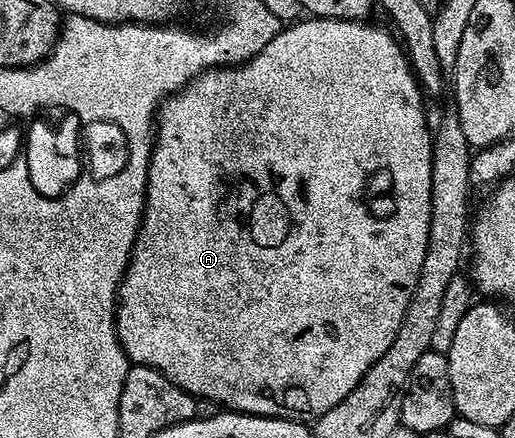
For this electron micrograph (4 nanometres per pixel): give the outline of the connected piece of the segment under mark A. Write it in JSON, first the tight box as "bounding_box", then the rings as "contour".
{"bounding_box":[116,18,433,422],"contour":[[[304,18],[304,19],[305,19],[305,20],[301,20],[301,19],[298,19],[298,20],[297,20],[297,21],[296,21],[296,22],[293,22],[293,23],[297,23],[297,22],[298,22],[298,24],[293,24],[293,25],[291,25],[291,26],[290,26],[290,28],[289,28],[289,25],[288,25],[288,26],[285,26],[285,27],[282,27],[282,29],[281,29],[281,31],[280,31],[280,32],[277,32],[277,33],[276,33],[276,34],[275,34],[275,38],[271,38],[271,42],[267,42],[267,46],[263,46],[263,50],[259,50],[259,54],[255,54],[255,55],[254,55],[254,56],[252,56],[252,58],[251,58],[251,59],[250,59],[250,60],[246,60],[246,61],[245,61],[245,63],[243,63],[243,64],[235,64],[235,65],[232,65],[232,66],[222,66],[222,67],[219,67],[219,68],[206,68],[206,69],[205,69],[205,71],[204,71],[204,72],[201,72],[201,73],[200,73],[200,74],[198,74],[198,76],[197,76],[197,77],[195,77],[195,78],[194,78],[194,79],[193,79],[193,80],[190,80],[190,81],[189,81],[189,83],[188,83],[188,84],[184,84],[184,85],[183,85],[183,86],[182,86],[182,88],[180,88],[180,89],[179,89],[179,90],[178,90],[178,92],[174,92],[174,93],[172,93],[172,94],[170,94],[170,95],[168,95],[168,96],[166,96],[166,97],[165,97],[165,99],[164,99],[164,100],[162,100],[162,101],[161,101],[161,103],[160,103],[160,105],[159,105],[159,107],[158,107],[158,110],[157,110],[157,114],[156,114],[156,117],[155,117],[155,139],[154,139],[154,142],[153,142],[153,153],[152,153],[152,154],[151,154],[151,158],[150,158],[150,159],[149,159],[149,173],[148,173],[148,174],[147,174],[147,186],[146,186],[146,187],[145,187],[145,209],[144,209],[144,210],[143,210],[143,214],[142,214],[142,215],[141,215],[141,225],[140,225],[140,226],[139,226],[139,230],[138,230],[138,231],[137,231],[137,237],[136,237],[136,238],[135,238],[135,242],[134,242],[134,243],[133,243],[133,249],[132,249],[132,250],[131,250],[131,254],[130,254],[130,255],[129,255],[129,264],[128,264],[128,266],[127,266],[127,267],[125,267],[125,273],[124,273],[124,274],[123,274],[123,278],[122,278],[122,279],[121,279],[121,285],[119,285],[119,287],[117,287],[117,310],[116,310],[116,314],[117,314],[117,343],[119,343],[119,344],[121,344],[121,346],[122,346],[122,348],[123,348],[123,350],[124,350],[124,351],[125,351],[125,353],[126,353],[126,354],[127,354],[127,358],[128,358],[128,359],[129,359],[129,360],[130,360],[130,362],[132,362],[132,363],[133,363],[133,364],[142,364],[142,365],[143,365],[143,366],[147,366],[147,367],[148,367],[148,368],[154,368],[154,369],[155,369],[155,370],[159,370],[159,374],[163,374],[163,375],[164,375],[164,376],[165,376],[165,377],[167,377],[167,378],[168,378],[168,380],[170,380],[170,381],[171,381],[171,382],[175,382],[175,386],[179,386],[179,387],[180,387],[180,388],[182,388],[182,389],[183,389],[183,390],[187,390],[187,391],[188,391],[188,392],[190,392],[190,394],[192,394],[192,395],[193,395],[193,396],[195,396],[195,397],[198,397],[198,398],[200,398],[200,399],[201,399],[201,400],[202,400],[202,401],[205,401],[205,402],[208,402],[208,403],[210,403],[210,404],[219,404],[219,405],[221,405],[221,407],[222,407],[222,409],[225,409],[225,410],[228,410],[228,411],[230,411],[230,412],[246,412],[246,413],[247,413],[247,414],[251,414],[251,415],[252,415],[252,416],[278,416],[278,417],[279,417],[279,418],[283,418],[283,419],[284,419],[284,420],[299,420],[299,421],[302,421],[302,422],[312,422],[312,421],[314,421],[314,420],[316,420],[316,419],[317,419],[317,417],[318,417],[318,416],[322,416],[322,415],[323,415],[323,414],[327,414],[327,410],[331,410],[331,406],[339,406],[339,402],[343,402],[343,398],[347,398],[347,394],[351,394],[351,390],[355,390],[355,386],[359,386],[359,382],[360,382],[360,381],[361,381],[361,379],[362,379],[362,378],[363,378],[363,374],[367,374],[367,370],[371,370],[371,366],[375,366],[375,362],[379,362],[379,358],[383,358],[383,354],[387,354],[387,346],[391,346],[391,342],[395,342],[395,334],[399,334],[399,326],[400,326],[400,325],[401,325],[401,323],[402,323],[402,322],[403,322],[403,318],[404,318],[404,317],[405,317],[405,315],[406,315],[406,314],[407,314],[407,306],[408,306],[408,305],[409,305],[409,303],[410,303],[410,302],[411,302],[411,294],[415,294],[415,282],[419,282],[419,270],[423,270],[423,254],[427,254],[427,238],[428,238],[428,237],[429,237],[429,231],[430,231],[430,230],[431,230],[431,160],[432,160],[432,158],[433,158],[433,132],[432,132],[432,131],[431,131],[431,124],[430,124],[430,128],[429,128],[429,124],[428,124],[428,122],[427,122],[427,121],[425,121],[425,104],[424,104],[424,102],[425,102],[425,103],[426,103],[426,101],[425,101],[425,100],[424,100],[424,99],[423,99],[423,93],[422,93],[422,91],[421,91],[421,85],[420,85],[420,84],[418,84],[418,82],[417,82],[417,78],[416,78],[416,76],[414,76],[414,75],[413,75],[413,68],[412,68],[412,66],[411,66],[411,65],[409,65],[409,57],[408,57],[408,55],[406,55],[406,53],[405,53],[405,52],[404,52],[404,51],[403,51],[403,48],[402,48],[402,45],[401,45],[401,44],[400,44],[400,43],[399,43],[399,40],[398,40],[398,37],[397,37],[397,36],[396,36],[396,35],[394,35],[394,33],[393,33],[393,32],[392,32],[392,31],[389,31],[389,32],[390,32],[390,33],[389,33],[389,32],[384,32],[384,30],[383,30],[383,29],[381,29],[381,28],[376,28],[376,26],[375,26],[375,25],[373,25],[373,24],[365,24],[365,23],[369,23],[369,22],[366,22],[366,21],[365,21],[365,20],[364,20],[364,19],[361,19],[361,18],[358,18],[358,19],[355,19],[355,20],[323,20],[323,19],[320,19],[320,18]]]}

